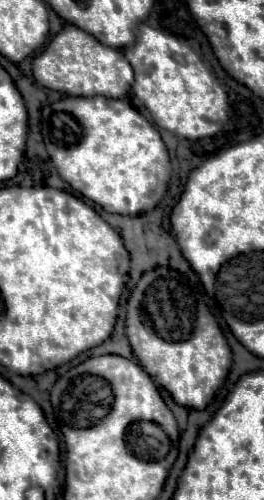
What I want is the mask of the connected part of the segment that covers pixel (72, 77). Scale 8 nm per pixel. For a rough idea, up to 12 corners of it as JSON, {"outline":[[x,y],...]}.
{"outline":[[67,24],[33,60],[41,86],[123,98],[125,56]]}

